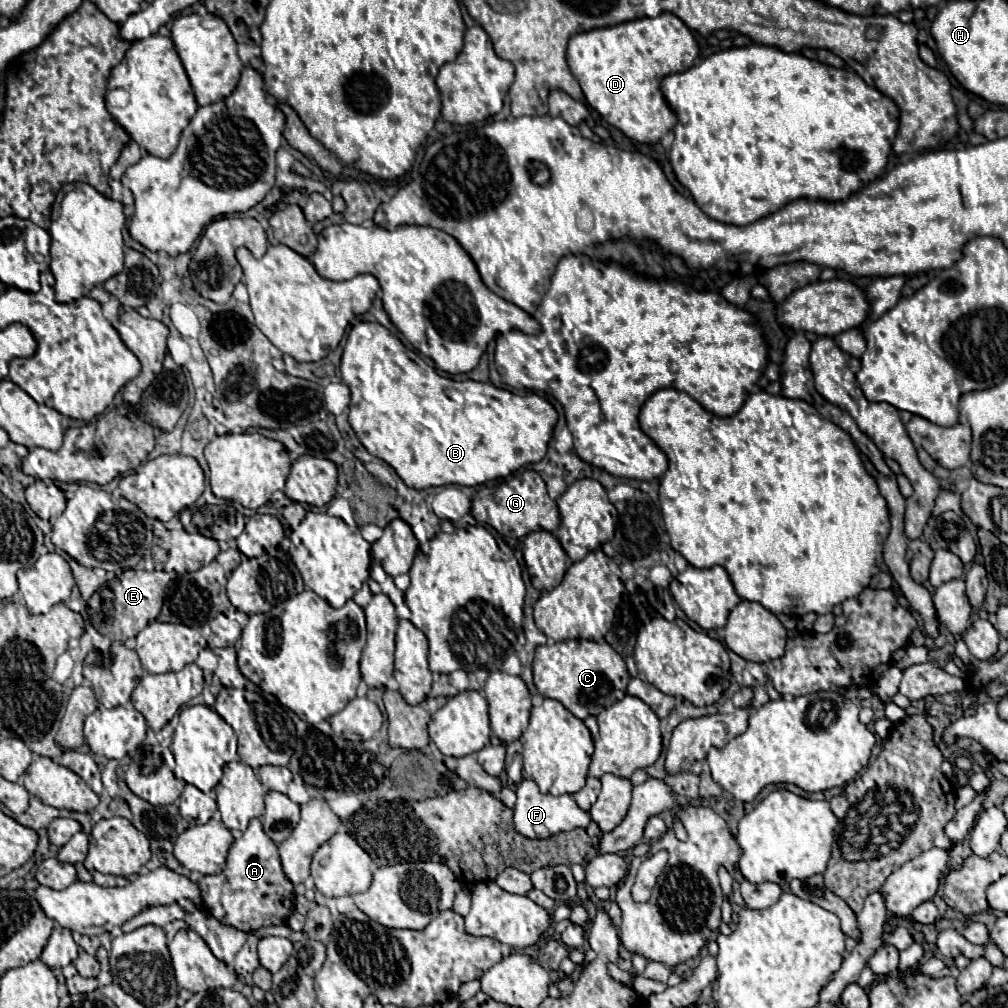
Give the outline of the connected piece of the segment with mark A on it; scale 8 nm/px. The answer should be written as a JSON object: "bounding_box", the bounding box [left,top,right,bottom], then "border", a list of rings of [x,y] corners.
{"bounding_box":[198,818,294,932],"border":[[[258,818],[250,820],[246,832],[234,840],[224,872],[204,876],[198,886],[202,890],[204,908],[222,924],[234,926],[242,932],[254,932],[262,926],[284,924],[294,908],[294,886],[284,876],[278,848],[264,834]]]}

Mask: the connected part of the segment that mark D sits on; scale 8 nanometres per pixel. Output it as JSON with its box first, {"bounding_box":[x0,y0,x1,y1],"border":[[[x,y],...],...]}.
{"bounding_box":[567,12,699,144],"border":[[[664,12],[662,16],[656,16],[656,18],[630,20],[618,26],[582,32],[572,36],[567,45],[567,63],[574,78],[580,82],[587,105],[598,110],[600,116],[610,126],[616,126],[628,138],[636,142],[646,142],[646,144],[658,142],[678,122],[676,114],[670,110],[668,102],[658,88],[662,78],[690,68],[698,56],[699,47],[692,31],[678,20],[678,16],[670,12]]]}

